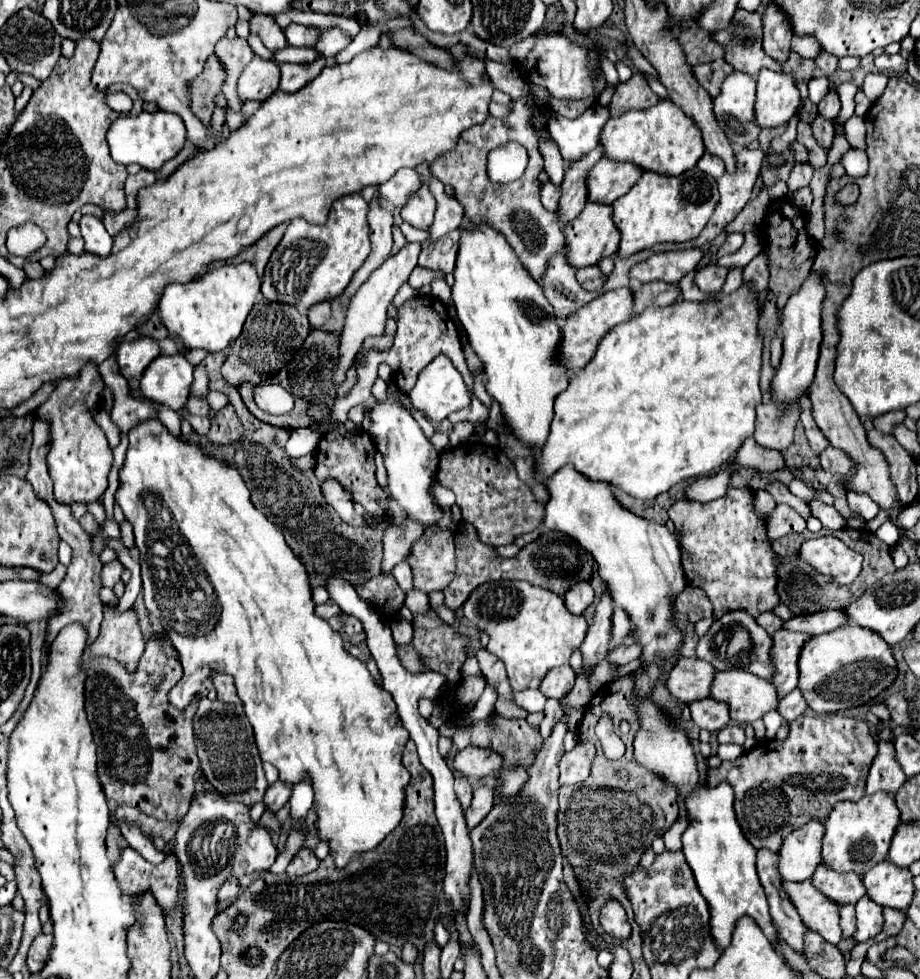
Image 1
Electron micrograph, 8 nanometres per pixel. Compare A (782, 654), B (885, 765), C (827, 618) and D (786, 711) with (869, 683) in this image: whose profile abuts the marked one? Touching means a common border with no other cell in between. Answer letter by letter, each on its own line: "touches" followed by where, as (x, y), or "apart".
A: touches (798, 660)
B: apart
C: touches (832, 630)
D: touches (802, 696)

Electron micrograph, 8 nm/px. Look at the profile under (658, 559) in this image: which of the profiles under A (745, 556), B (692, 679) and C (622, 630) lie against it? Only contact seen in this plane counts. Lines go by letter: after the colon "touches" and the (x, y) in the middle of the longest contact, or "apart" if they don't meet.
A: touches (681, 564)
B: touches (672, 666)
C: touches (626, 613)

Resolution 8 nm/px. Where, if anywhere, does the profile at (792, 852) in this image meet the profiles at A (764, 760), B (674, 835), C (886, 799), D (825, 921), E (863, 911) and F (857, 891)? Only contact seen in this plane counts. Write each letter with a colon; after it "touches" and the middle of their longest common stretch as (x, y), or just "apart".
A: touches (796, 829)
B: apart
C: touches (821, 842)
D: touches (796, 881)
E: apart
F: touches (815, 869)

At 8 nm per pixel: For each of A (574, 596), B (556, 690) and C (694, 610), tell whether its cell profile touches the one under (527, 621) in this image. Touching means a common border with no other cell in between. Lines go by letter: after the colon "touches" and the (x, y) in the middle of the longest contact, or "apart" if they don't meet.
A: touches (568, 610)
B: touches (548, 672)
C: apart

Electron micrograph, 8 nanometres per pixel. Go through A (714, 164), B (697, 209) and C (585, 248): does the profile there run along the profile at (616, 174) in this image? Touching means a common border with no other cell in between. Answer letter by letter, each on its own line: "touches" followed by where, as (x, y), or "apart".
A: apart
B: touches (629, 189)
C: touches (599, 203)

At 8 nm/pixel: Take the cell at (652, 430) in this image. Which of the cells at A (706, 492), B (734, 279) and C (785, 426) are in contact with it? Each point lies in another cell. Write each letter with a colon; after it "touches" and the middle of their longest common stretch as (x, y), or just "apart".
A: touches (706, 476)
B: touches (732, 292)
C: touches (755, 419)

